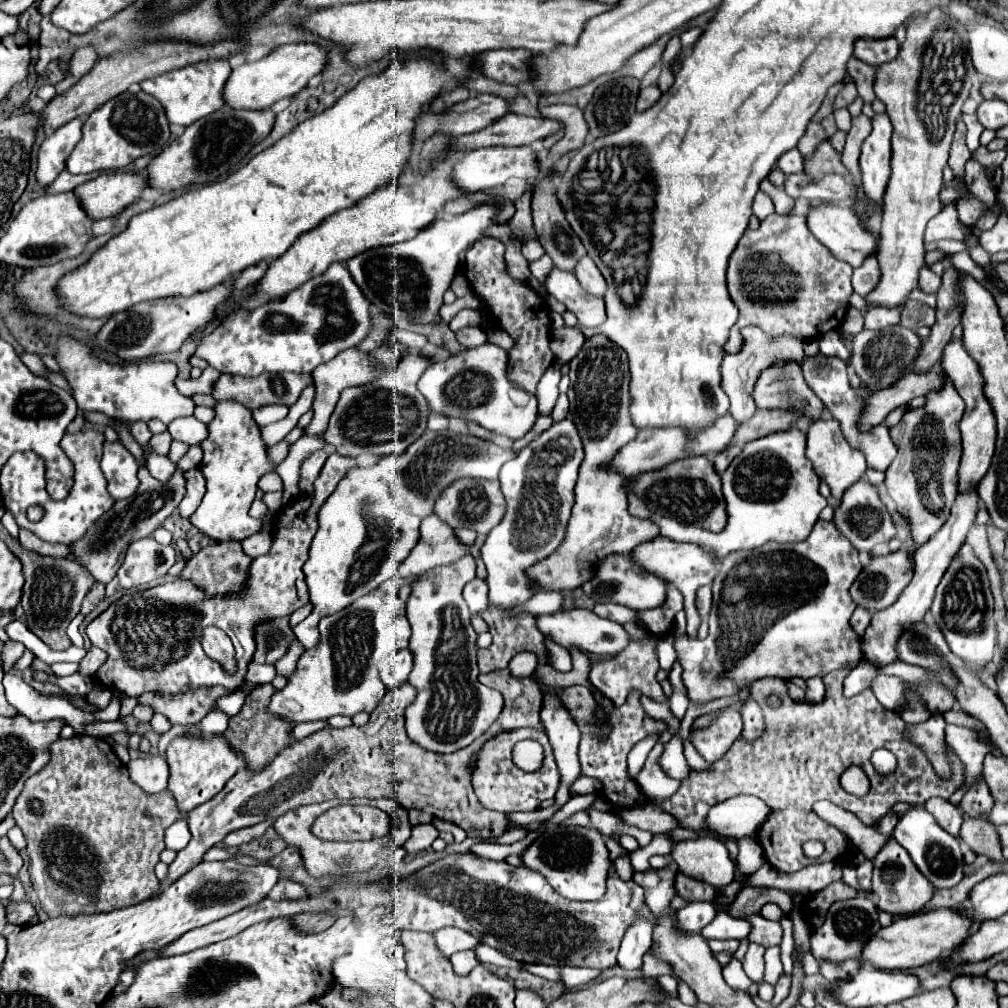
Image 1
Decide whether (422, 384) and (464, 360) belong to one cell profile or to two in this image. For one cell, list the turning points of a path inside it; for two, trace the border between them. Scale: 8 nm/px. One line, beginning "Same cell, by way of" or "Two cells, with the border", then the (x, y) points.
Same cell, by way of (446, 376)

